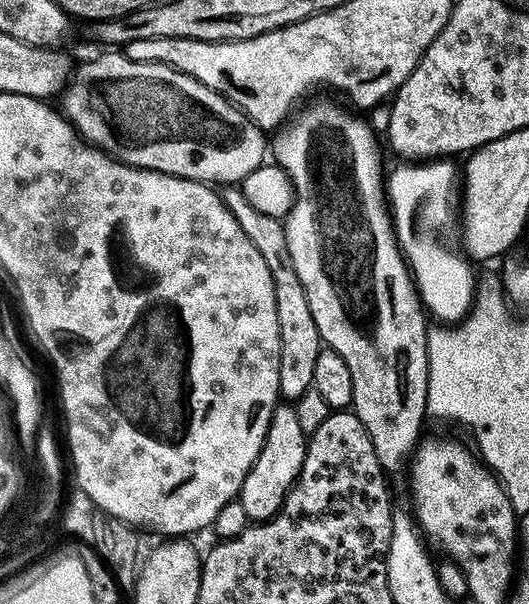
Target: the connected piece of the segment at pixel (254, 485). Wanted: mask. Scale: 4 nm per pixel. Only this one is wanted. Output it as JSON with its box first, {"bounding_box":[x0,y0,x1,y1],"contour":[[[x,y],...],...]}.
{"bounding_box":[240,406,308,522],"contour":[[[279,406],[274,412],[264,450],[260,458],[256,458],[256,466],[252,466],[242,487],[240,501],[250,522],[271,520],[278,515],[288,494],[294,489],[294,483],[300,478],[300,470],[304,470],[308,432],[302,429],[302,420],[294,408],[297,407]]]}

